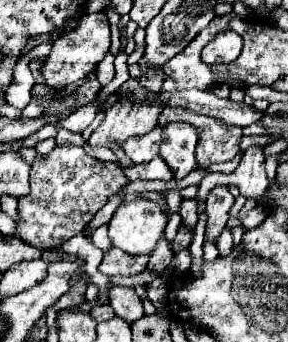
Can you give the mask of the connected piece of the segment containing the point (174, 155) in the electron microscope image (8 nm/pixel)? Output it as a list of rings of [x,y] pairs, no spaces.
[[[168,123],[162,127],[162,137],[160,157],[170,163],[174,181],[180,181],[196,167],[194,147],[198,143],[198,131],[188,123]]]

